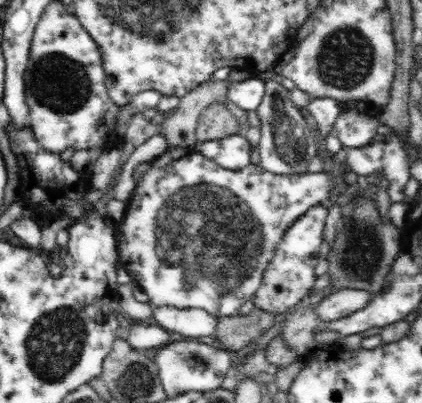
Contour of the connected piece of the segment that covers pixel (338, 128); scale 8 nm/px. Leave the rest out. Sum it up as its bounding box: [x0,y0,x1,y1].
[333,106,379,148]

